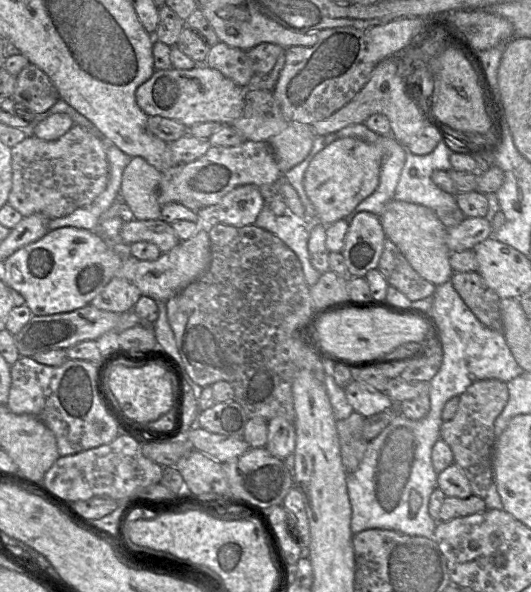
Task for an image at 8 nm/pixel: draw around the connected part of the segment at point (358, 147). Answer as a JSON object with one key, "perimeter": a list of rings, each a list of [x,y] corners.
{"perimeter":[[[353,137],[335,140],[318,152],[307,167],[303,187],[317,211],[317,222],[330,225],[345,219],[379,184],[383,148]]]}

